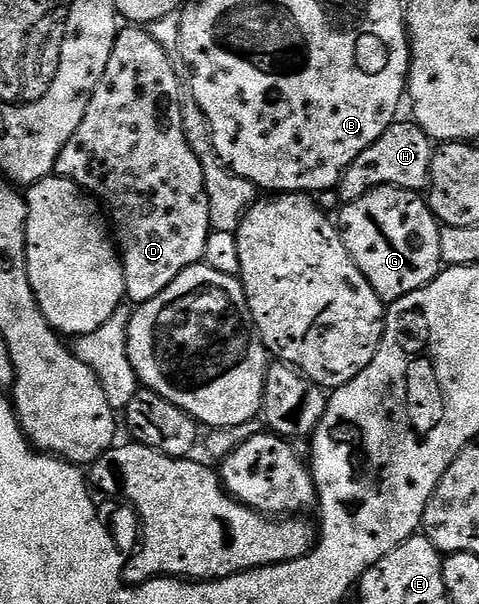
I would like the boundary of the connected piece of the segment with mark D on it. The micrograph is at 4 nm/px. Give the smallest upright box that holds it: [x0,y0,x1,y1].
[55,26,211,306]

